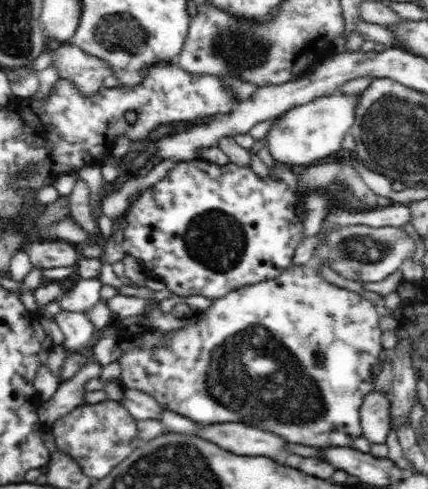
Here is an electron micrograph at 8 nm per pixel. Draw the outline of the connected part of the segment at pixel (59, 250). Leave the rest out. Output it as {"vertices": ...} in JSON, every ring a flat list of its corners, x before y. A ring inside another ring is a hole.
{"vertices":[[63,240,35,241,32,244,21,246,21,250,28,253,30,261,36,268,76,267,79,260,78,247]]}

